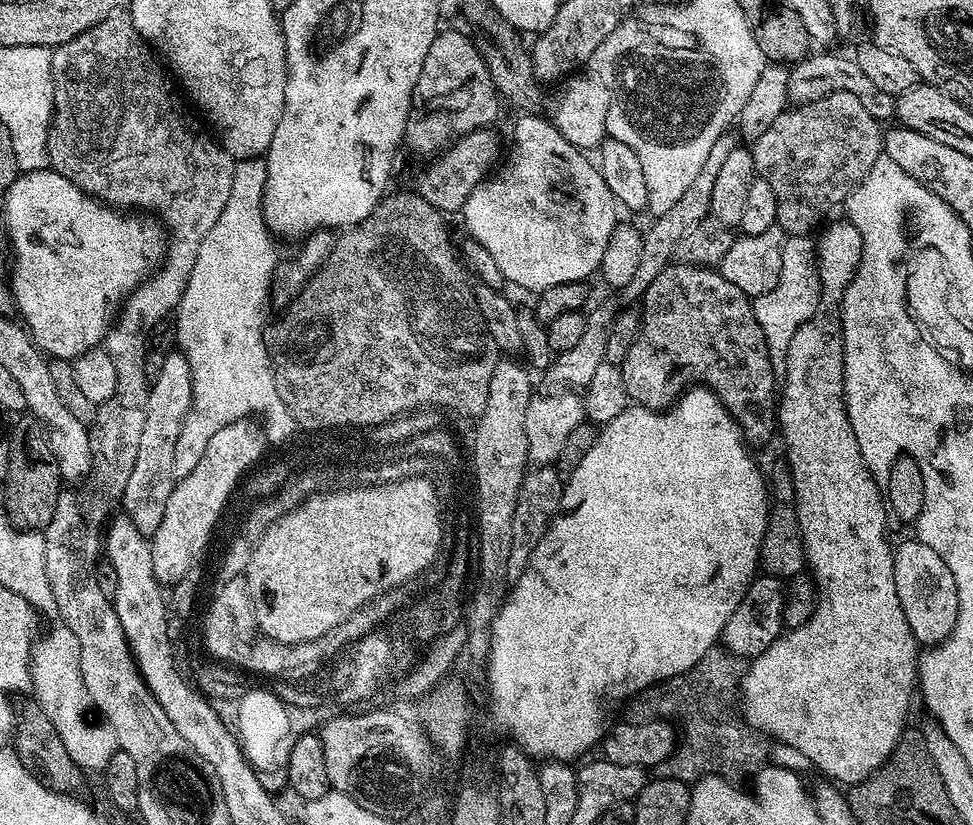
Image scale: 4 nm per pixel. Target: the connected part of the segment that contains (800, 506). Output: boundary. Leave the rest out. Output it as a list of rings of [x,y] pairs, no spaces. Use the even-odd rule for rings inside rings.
[[[840,218],[836,220],[833,224],[825,223],[823,227],[819,229],[820,237],[815,237],[815,250],[816,250],[816,266],[820,274],[820,301],[817,304],[815,314],[809,318],[808,321],[801,324],[798,330],[794,333],[794,338],[790,341],[789,349],[786,353],[785,360],[785,370],[782,375],[782,387],[778,392],[778,432],[779,435],[784,435],[784,448],[788,451],[788,457],[786,457],[786,463],[792,472],[792,481],[794,482],[794,494],[796,495],[796,513],[798,514],[798,526],[800,527],[800,534],[802,536],[802,542],[804,543],[804,559],[806,561],[807,571],[810,573],[812,583],[814,585],[814,592],[818,599],[815,601],[814,607],[812,609],[812,614],[808,621],[804,625],[800,625],[797,628],[785,631],[779,638],[777,638],[774,643],[762,653],[762,655],[755,657],[751,661],[752,664],[749,668],[746,668],[742,674],[742,681],[738,690],[739,703],[742,711],[742,717],[745,722],[755,729],[756,732],[760,734],[765,734],[767,737],[774,736],[776,739],[781,740],[788,748],[793,748],[796,752],[801,752],[814,767],[820,772],[825,772],[827,779],[832,782],[839,782],[844,786],[851,786],[857,784],[860,780],[865,780],[870,773],[876,772],[881,768],[886,761],[888,761],[888,755],[896,748],[897,744],[901,743],[902,737],[906,731],[906,725],[904,725],[904,719],[908,716],[908,707],[912,704],[912,692],[914,696],[914,689],[918,684],[918,645],[914,634],[910,634],[910,622],[906,622],[906,614],[902,610],[902,602],[898,602],[898,590],[894,586],[894,566],[892,565],[892,553],[894,551],[893,545],[890,543],[888,545],[888,536],[884,533],[884,516],[886,518],[886,503],[885,497],[882,495],[881,485],[878,483],[877,477],[872,475],[872,471],[866,466],[866,462],[862,458],[860,453],[860,447],[858,442],[854,438],[854,428],[848,417],[848,412],[844,408],[844,324],[840,320],[840,309],[844,303],[844,291],[847,290],[848,284],[854,278],[854,274],[858,270],[860,265],[860,259],[862,258],[862,234],[858,234],[858,230],[847,220],[847,218]]]

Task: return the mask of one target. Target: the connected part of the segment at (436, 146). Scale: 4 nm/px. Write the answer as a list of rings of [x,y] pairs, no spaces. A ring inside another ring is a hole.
[[[441,30],[436,33],[434,42],[430,42],[430,51],[426,53],[426,62],[422,62],[422,74],[414,86],[412,108],[408,111],[408,121],[404,131],[403,143],[412,152],[420,156],[435,157],[449,144],[455,144],[461,136],[470,134],[479,128],[487,129],[496,120],[502,101],[496,94],[496,87],[490,78],[481,49],[476,49],[460,32]]]

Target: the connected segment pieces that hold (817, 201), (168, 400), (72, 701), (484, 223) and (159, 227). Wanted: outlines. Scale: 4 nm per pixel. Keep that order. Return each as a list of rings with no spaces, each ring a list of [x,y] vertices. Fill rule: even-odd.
[[[845,92],[818,98],[818,102],[789,107],[778,114],[778,119],[766,129],[766,134],[750,144],[756,176],[773,188],[774,199],[778,202],[776,223],[789,236],[809,235],[811,228],[815,229],[831,208],[836,208],[839,204],[841,207],[851,192],[860,185],[862,178],[870,174],[874,162],[878,162],[883,150],[881,121],[873,118],[870,110],[866,110],[863,100]]]
[[[174,350],[162,362],[162,374],[151,381],[148,389],[148,401],[146,402],[146,423],[142,426],[142,438],[138,445],[138,458],[134,461],[134,470],[127,479],[126,486],[122,493],[124,500],[123,515],[134,522],[136,529],[144,536],[151,538],[155,531],[162,525],[162,516],[166,511],[166,504],[170,499],[174,485],[174,473],[176,470],[176,447],[178,438],[184,429],[184,423],[188,417],[188,411],[192,409],[192,367],[183,352]]]
[[[61,622],[54,623],[48,633],[41,635],[32,645],[32,688],[36,696],[35,703],[50,718],[58,738],[62,738],[62,746],[66,746],[66,752],[81,769],[96,768],[102,770],[110,761],[110,750],[106,750],[106,744],[100,744],[100,736],[86,734],[86,728],[68,728],[78,726],[80,712],[89,702],[86,686],[83,685],[82,670],[79,669],[79,644],[74,638],[74,633],[68,630]]]
[[[540,114],[521,117],[512,132],[512,153],[508,161],[506,156],[503,163],[473,190],[470,198],[466,198],[462,217],[468,227],[467,235],[490,250],[505,281],[539,294],[550,286],[587,281],[587,276],[599,269],[610,234],[618,223],[618,205],[599,167],[593,161],[591,164],[581,149],[569,143],[549,119]]]
[[[51,167],[33,172],[20,172],[7,192],[3,193],[2,200],[4,200],[2,222],[8,228],[8,243],[11,255],[14,257],[14,263],[10,268],[10,273],[12,272],[10,287],[14,308],[18,316],[20,312],[21,317],[19,316],[19,319],[27,328],[32,341],[36,343],[37,348],[44,353],[45,357],[69,362],[82,354],[86,354],[91,348],[101,347],[104,337],[107,336],[109,328],[112,327],[122,307],[122,302],[127,300],[129,294],[142,281],[149,279],[156,269],[164,263],[166,259],[166,229],[164,225],[159,220],[149,218],[147,215],[129,214],[127,211],[113,208],[111,204],[103,204],[100,200],[95,200],[92,196],[86,195],[78,186],[74,186],[74,182],[70,182],[70,178],[62,178],[62,174],[53,172]]]

